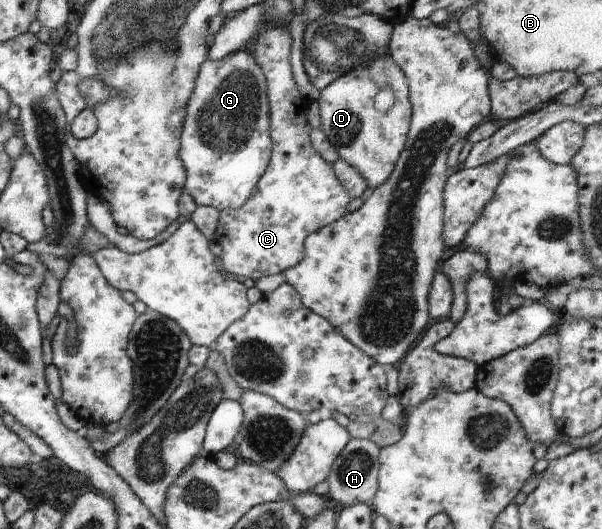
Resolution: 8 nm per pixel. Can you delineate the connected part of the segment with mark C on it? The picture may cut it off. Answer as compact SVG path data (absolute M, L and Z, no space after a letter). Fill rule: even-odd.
M266 25L256 39L250 44L249 52L254 52L253 59L259 64L265 74L267 82L267 97L270 114L269 135L271 142L271 157L268 168L252 190L250 198L239 209L221 210L217 227L214 233L215 241L222 246L219 260L221 270L225 272L246 276L254 282L266 275L281 273L287 268L296 266L305 257L304 241L309 234L327 227L336 222L346 213L346 206L353 198L346 192L342 183L336 178L333 163L324 160L314 150L309 139L311 130L306 112L310 100L304 97L292 77L290 65L290 49L292 48L292 35L284 26Z

